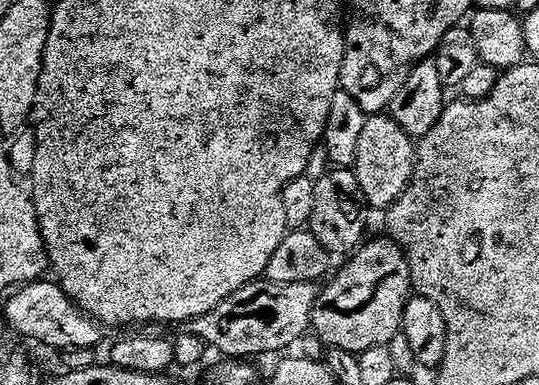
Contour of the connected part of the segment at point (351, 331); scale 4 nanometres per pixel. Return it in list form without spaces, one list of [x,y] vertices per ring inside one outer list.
[[[381,237],[375,242],[367,241],[338,275],[335,273],[321,287],[310,317],[313,333],[318,333],[324,345],[335,346],[353,356],[368,352],[368,348],[390,346],[399,337],[404,304],[412,297],[406,254],[397,242]]]

